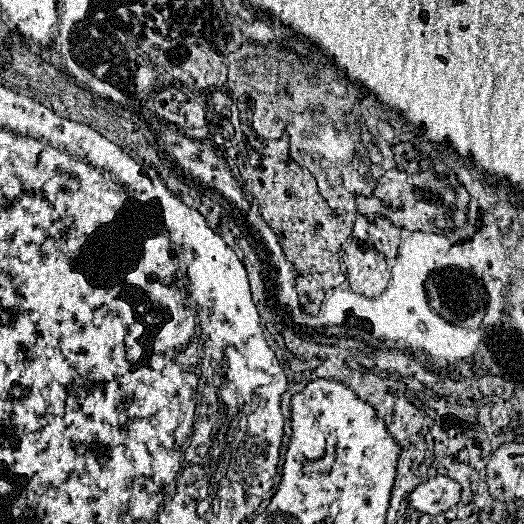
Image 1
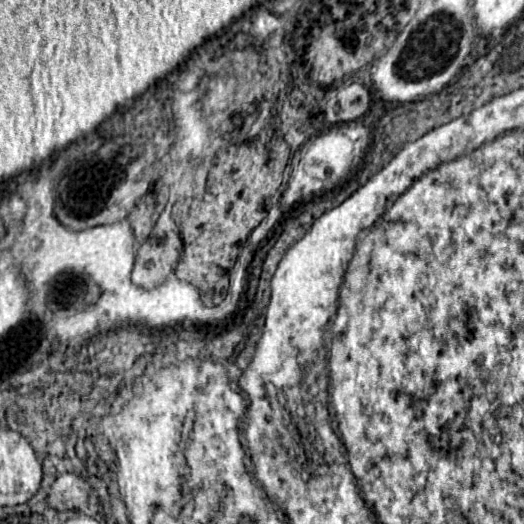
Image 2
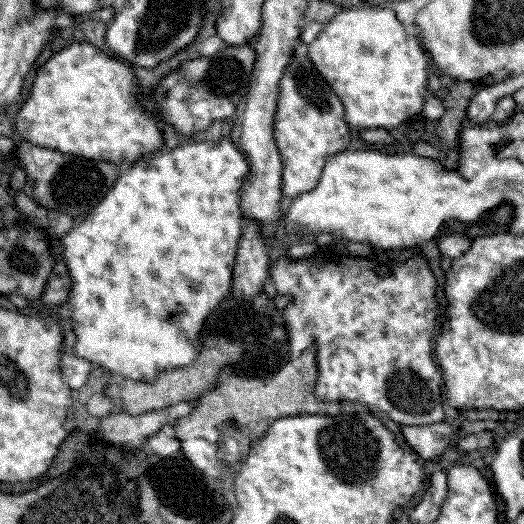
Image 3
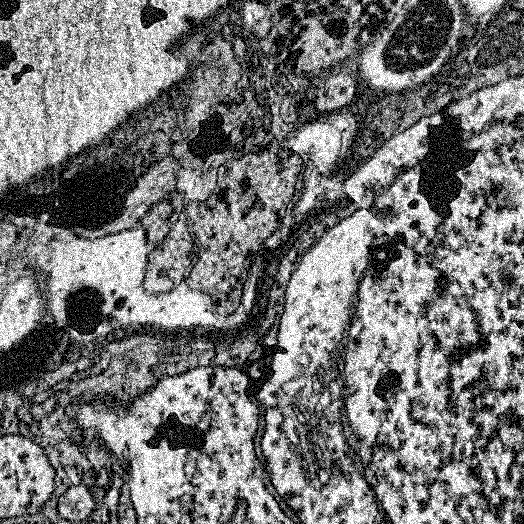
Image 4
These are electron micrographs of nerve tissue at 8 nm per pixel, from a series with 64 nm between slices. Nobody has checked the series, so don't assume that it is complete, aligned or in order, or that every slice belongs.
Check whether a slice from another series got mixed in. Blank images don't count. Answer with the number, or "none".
3

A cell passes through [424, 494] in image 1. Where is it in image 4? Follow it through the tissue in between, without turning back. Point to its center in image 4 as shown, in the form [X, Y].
[77, 504]

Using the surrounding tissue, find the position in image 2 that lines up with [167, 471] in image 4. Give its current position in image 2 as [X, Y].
[154, 461]

